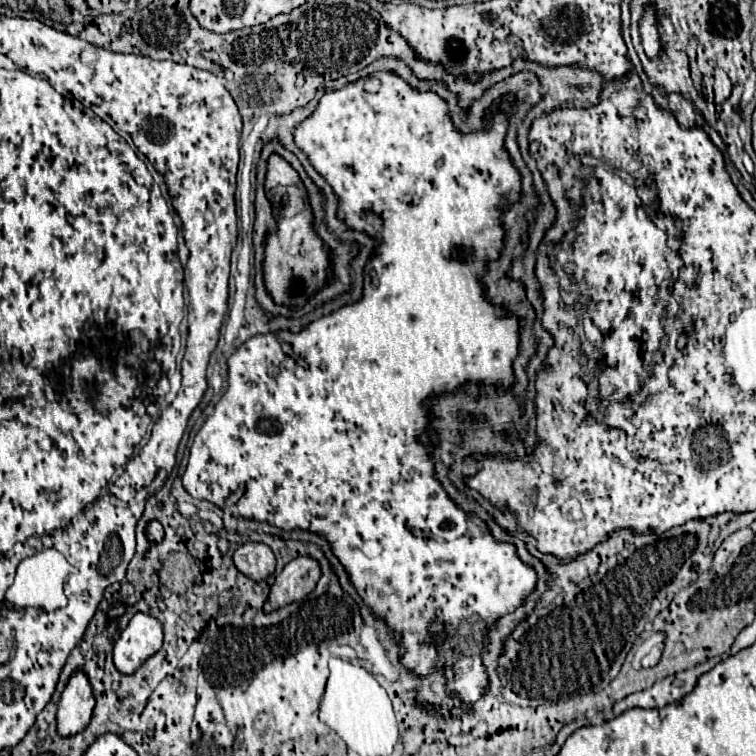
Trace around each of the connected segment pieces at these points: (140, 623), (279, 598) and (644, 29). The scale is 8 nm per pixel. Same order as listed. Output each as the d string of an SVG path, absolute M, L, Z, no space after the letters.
M136 613L114 643L114 665L120 673L134 673L162 647L162 625L146 613Z
M308 555L292 559L282 573L276 577L276 583L272 585L268 605L264 605L266 611L274 611L280 605L288 605L292 601L298 601L306 597L318 583L320 577L320 563Z
M646 7L644 11L644 17L640 21L640 35L642 35L642 41L644 41L644 49L648 53L648 57L656 57L658 55L658 49L660 49L660 43L658 43L658 25L656 25L656 17L652 13L650 7Z

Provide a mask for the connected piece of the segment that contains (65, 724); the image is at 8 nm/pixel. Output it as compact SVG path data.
M76 671L60 701L58 701L58 713L56 713L56 731L60 737L72 737L86 729L90 723L94 709L94 695L92 687L82 671Z

